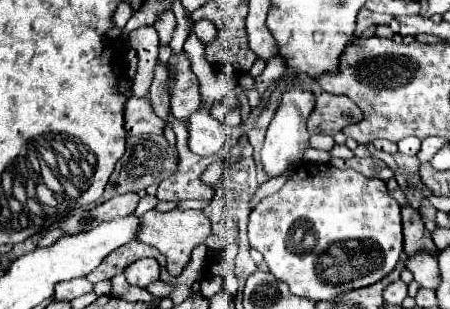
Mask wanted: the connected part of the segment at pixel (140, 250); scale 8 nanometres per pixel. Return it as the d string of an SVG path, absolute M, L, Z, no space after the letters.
M131 241L131 243L123 245L123 247L119 247L117 251L113 251L111 255L107 255L107 259L95 271L91 271L87 275L87 279L91 283L111 279L111 277L123 273L123 269L127 265L131 265L133 261L143 259L143 257L153 257L157 263L161 263L161 267L165 265L165 257L157 249L153 249L149 245L143 245L143 243L137 243L137 241Z

